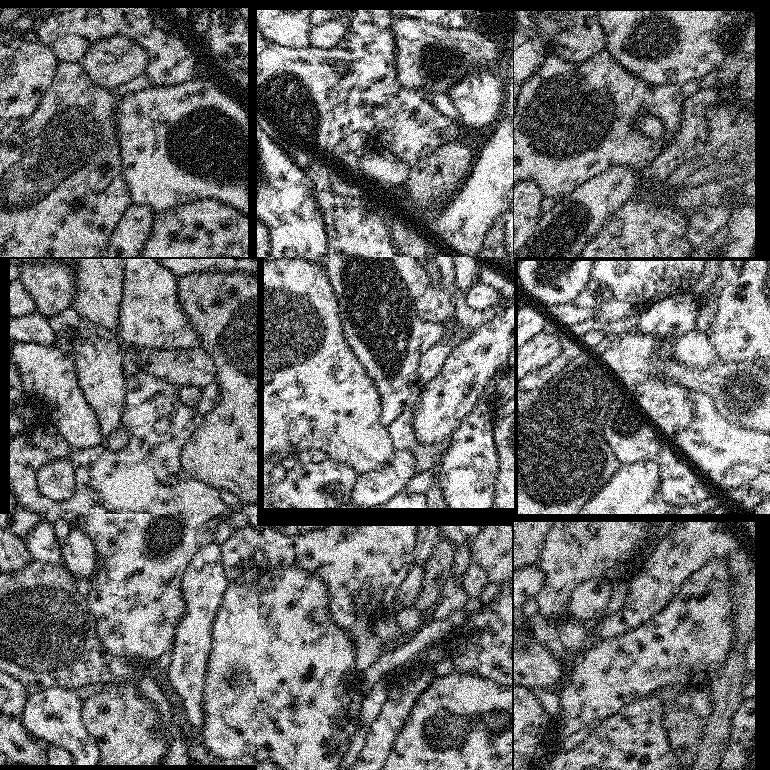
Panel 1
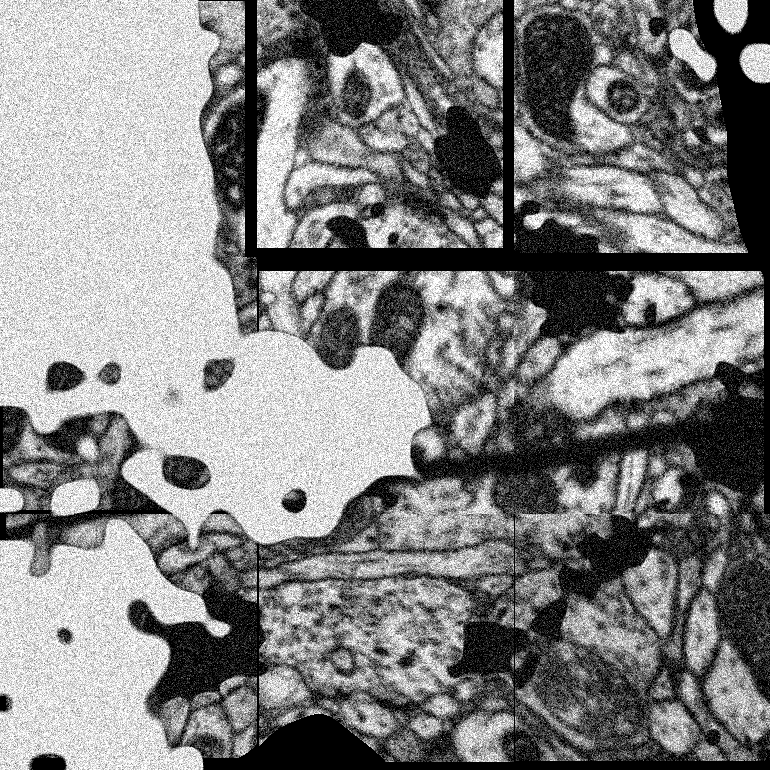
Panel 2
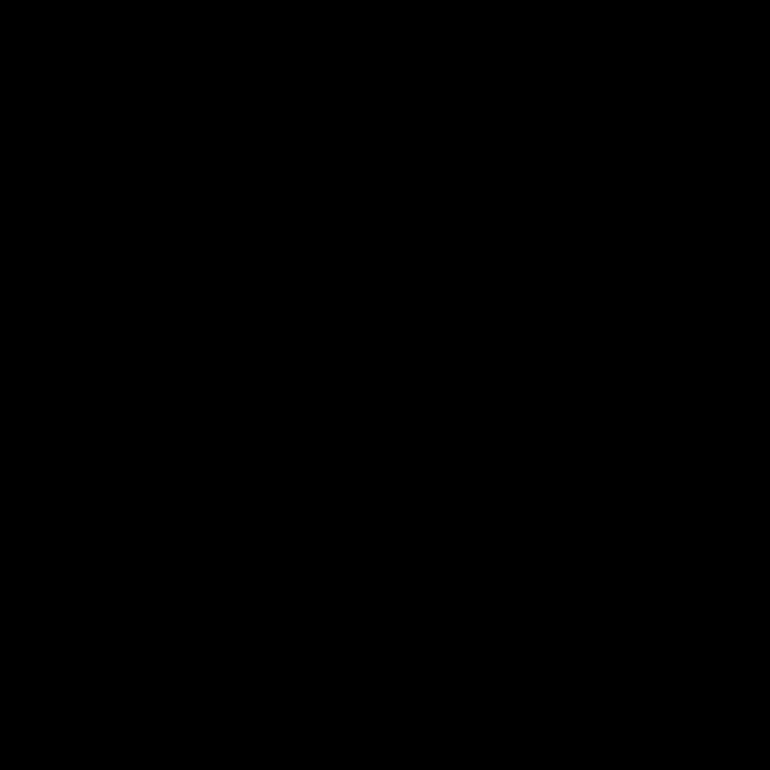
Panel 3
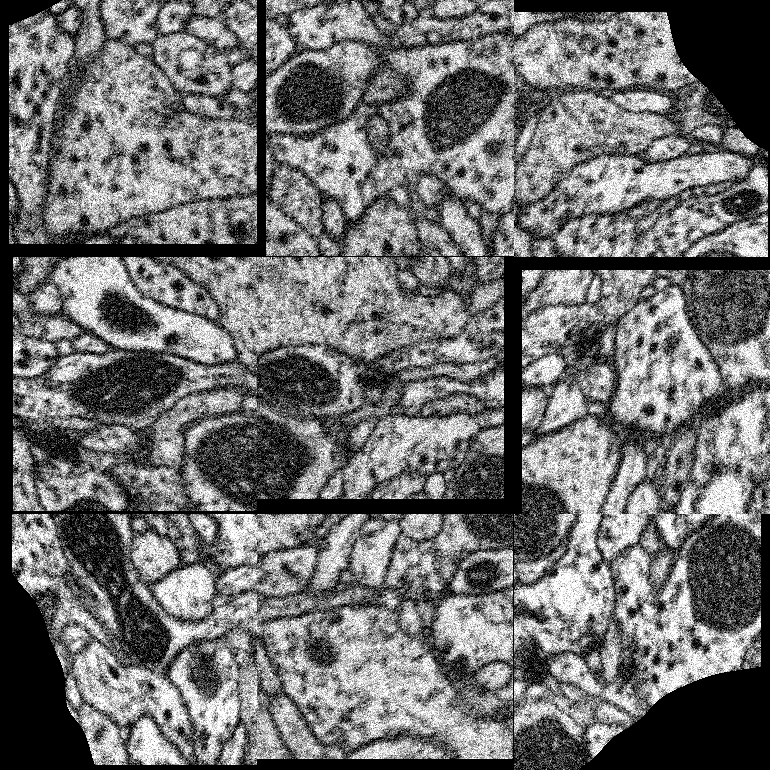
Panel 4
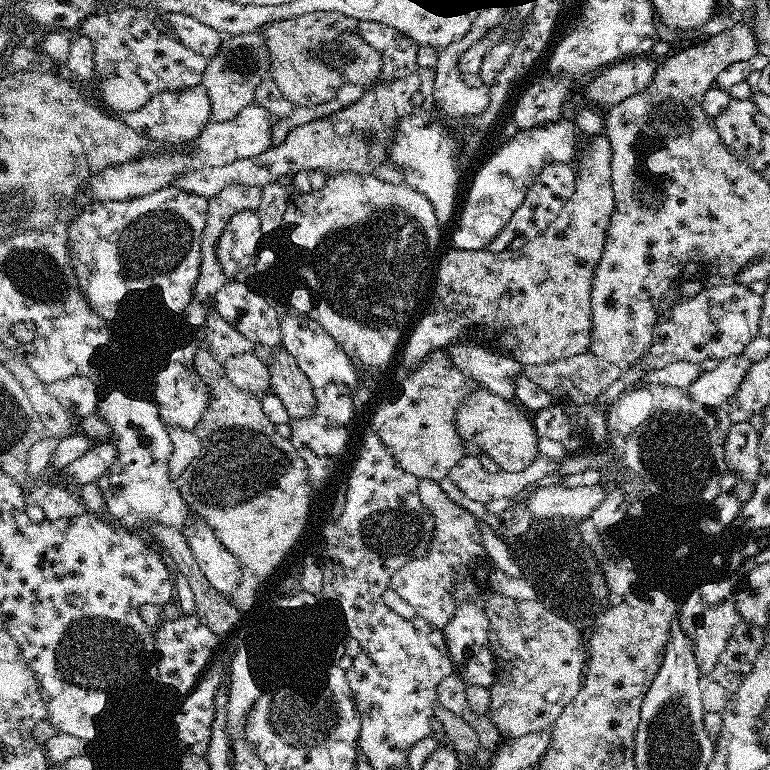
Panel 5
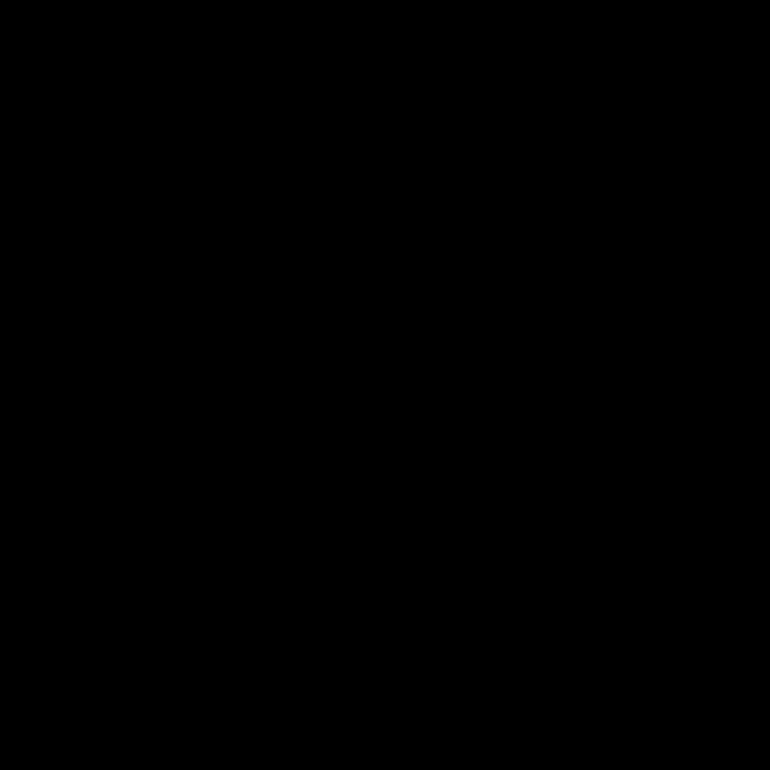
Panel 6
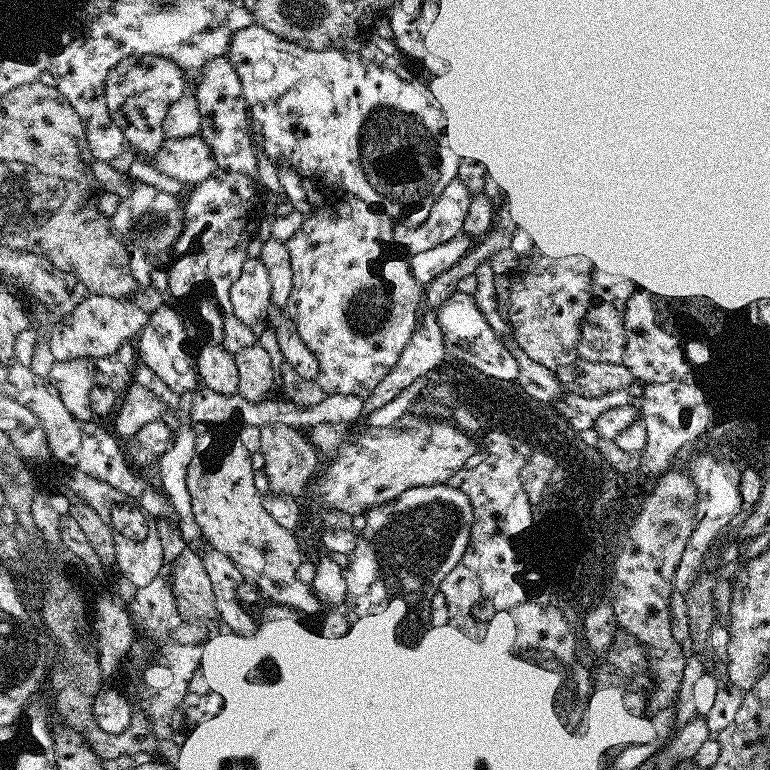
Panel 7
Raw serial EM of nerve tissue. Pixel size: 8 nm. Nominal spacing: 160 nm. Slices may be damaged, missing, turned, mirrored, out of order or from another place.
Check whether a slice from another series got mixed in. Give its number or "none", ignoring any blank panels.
2

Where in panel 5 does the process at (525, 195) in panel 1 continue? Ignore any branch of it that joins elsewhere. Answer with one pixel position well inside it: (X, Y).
(238, 247)

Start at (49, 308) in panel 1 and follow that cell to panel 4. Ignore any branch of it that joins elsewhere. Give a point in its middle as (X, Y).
(129, 143)

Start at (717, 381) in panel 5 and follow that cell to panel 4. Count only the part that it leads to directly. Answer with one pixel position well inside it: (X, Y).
(215, 31)

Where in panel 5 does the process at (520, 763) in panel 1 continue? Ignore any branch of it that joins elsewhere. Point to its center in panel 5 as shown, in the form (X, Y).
(307, 722)

